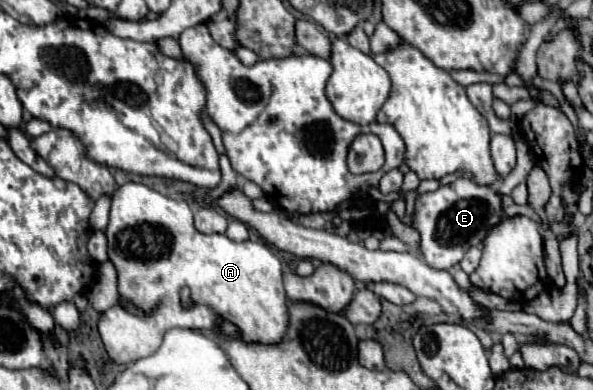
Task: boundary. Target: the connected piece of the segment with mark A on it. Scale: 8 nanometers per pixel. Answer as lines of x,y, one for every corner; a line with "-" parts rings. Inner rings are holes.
127,182
123,186
119,186
111,198
111,214
109,214
109,226
107,226
107,254
109,254
109,262
113,262
115,270
117,270
117,288
119,288
119,300
115,306
107,308
105,312
99,312
99,322
97,322
97,328
99,328
99,334
101,334
101,340
103,340
103,346
109,354
109,358
115,362
115,364
129,364
129,362
135,362
143,356
149,356
153,354
161,340
163,340
163,334
171,328
191,328
191,330
201,330
201,332
207,332
207,334
217,334
217,326
221,322
231,322
237,326
237,336
241,338
241,342
245,344
279,344
283,342
283,336
289,328
289,312
287,312
287,296
285,296
285,290
283,290
283,272
281,272
281,262
279,258
271,252
271,248
265,244
265,242
251,242
251,240
245,240
245,242
233,242
229,240
225,234
201,234
193,228
193,212
189,208
189,204
185,200
173,200
173,198
167,198
151,188
147,188
145,184
135,184
135,182
-
181,288
189,288
191,290
191,306
183,306
181,300
179,300
179,292
-
121,302
133,302
133,306
137,306
143,316
137,316
133,312
129,312

